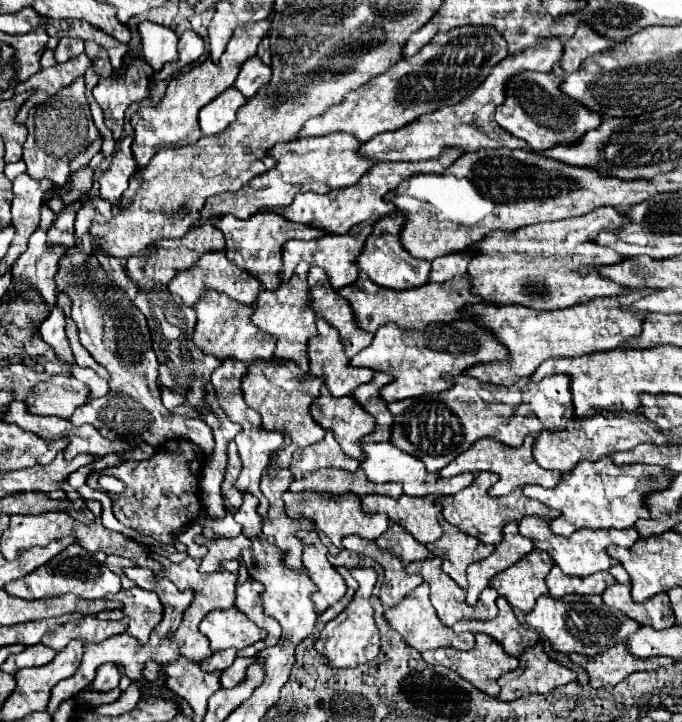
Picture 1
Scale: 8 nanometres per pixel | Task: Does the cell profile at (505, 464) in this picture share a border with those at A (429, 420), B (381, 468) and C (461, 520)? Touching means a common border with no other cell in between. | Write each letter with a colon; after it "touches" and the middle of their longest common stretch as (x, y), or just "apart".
A: touches (485, 437)
B: touches (456, 474)
C: touches (495, 483)

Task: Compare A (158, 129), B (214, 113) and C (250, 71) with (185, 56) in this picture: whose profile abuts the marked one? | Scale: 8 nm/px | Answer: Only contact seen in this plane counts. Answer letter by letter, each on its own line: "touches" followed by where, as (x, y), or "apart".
A: touches (189, 67)
B: apart
C: apart

